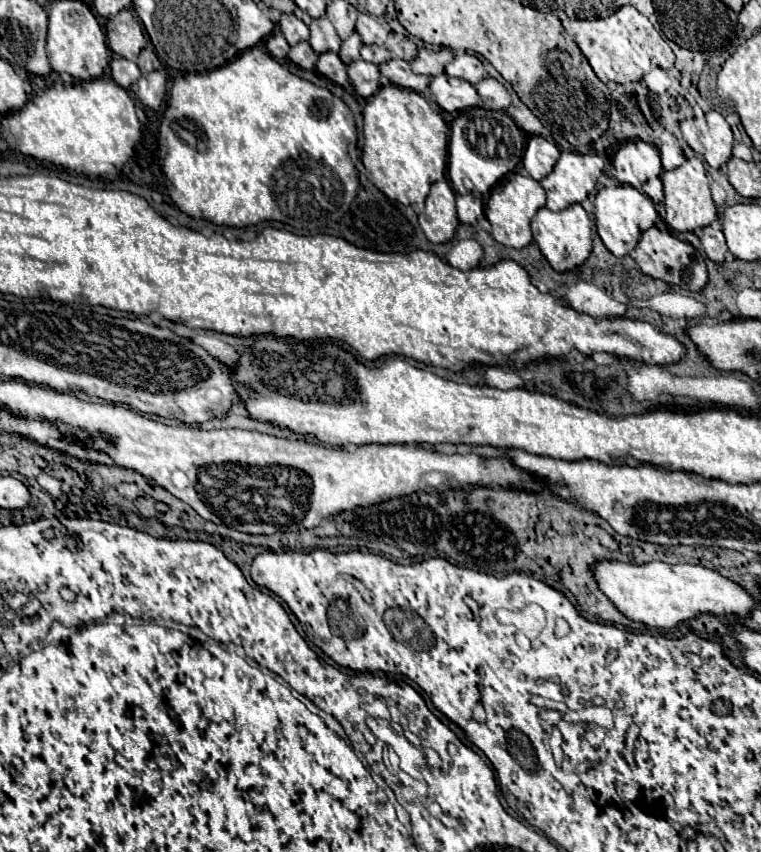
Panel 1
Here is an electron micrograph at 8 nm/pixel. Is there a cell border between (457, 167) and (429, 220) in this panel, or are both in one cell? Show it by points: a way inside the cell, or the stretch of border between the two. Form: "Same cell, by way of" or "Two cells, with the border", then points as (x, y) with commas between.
Two cells, with the border (447, 179), (450, 182), (451, 186), (453, 187), (453, 190), (456, 194)

